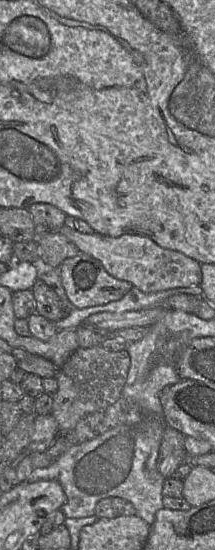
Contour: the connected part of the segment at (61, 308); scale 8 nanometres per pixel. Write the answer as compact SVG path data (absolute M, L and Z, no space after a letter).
M39 277L31 288L35 298L36 313L57 323L66 318L73 308L70 303L63 302L53 288Z

